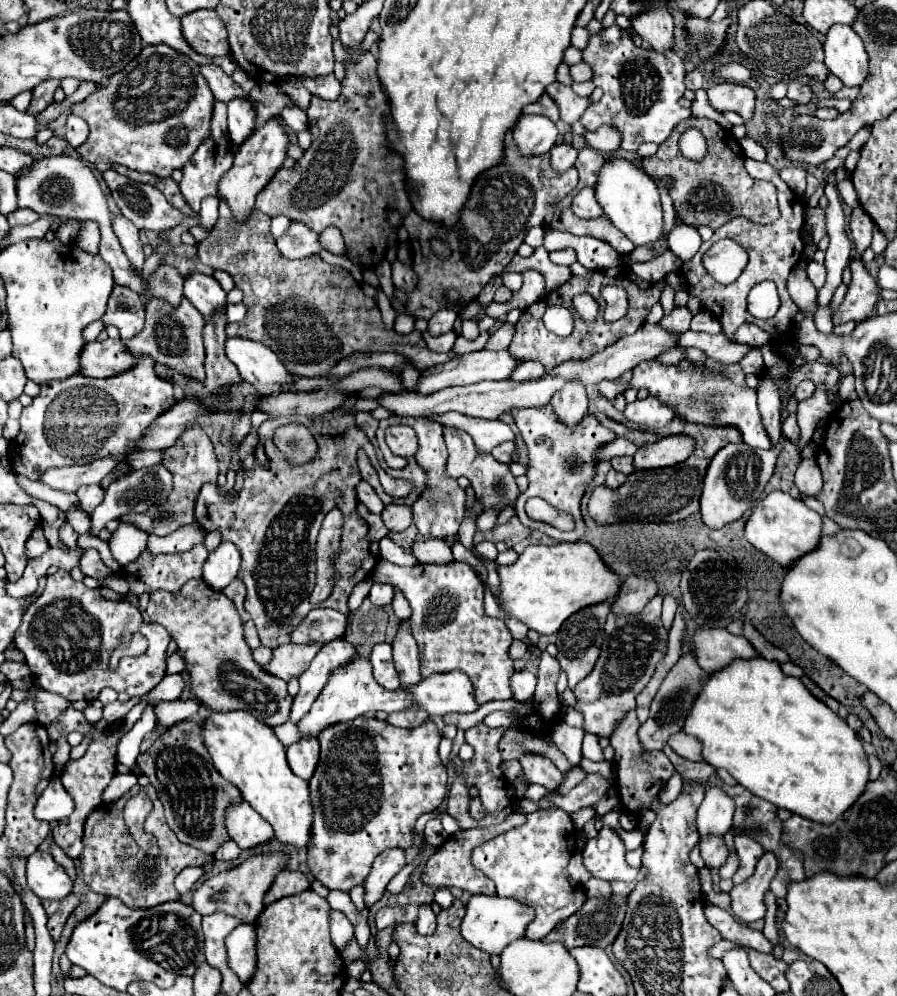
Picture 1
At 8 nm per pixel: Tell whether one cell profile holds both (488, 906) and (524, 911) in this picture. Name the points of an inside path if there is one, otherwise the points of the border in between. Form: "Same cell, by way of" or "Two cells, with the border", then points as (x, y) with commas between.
Same cell, by way of (506, 910)

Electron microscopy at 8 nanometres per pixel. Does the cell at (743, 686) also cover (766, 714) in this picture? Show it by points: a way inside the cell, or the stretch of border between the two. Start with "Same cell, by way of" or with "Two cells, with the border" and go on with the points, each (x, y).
Same cell, by way of (757, 701)

